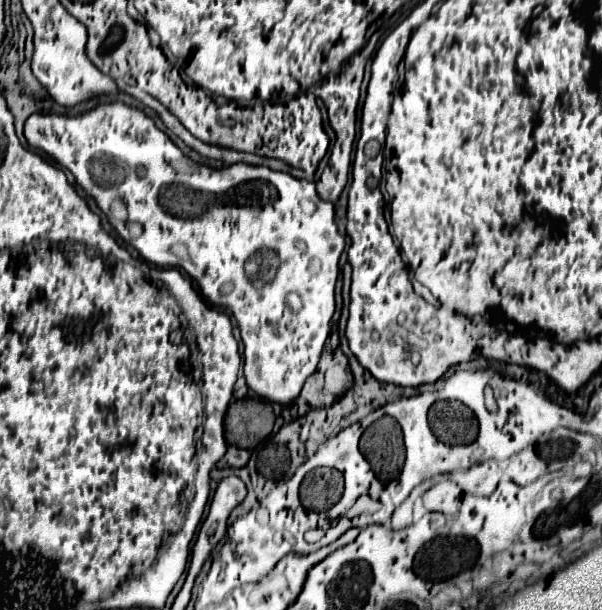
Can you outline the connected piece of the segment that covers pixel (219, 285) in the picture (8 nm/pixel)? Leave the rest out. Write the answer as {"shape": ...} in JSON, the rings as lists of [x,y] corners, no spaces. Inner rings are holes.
{"shape":[[[115,100],[115,102],[103,102],[103,104],[95,104],[95,108],[91,108],[91,110],[87,110],[87,112],[83,112],[83,114],[77,114],[77,116],[71,116],[71,114],[67,113],[58,113],[58,112],[36,112],[31,114],[29,118],[27,118],[25,122],[25,138],[27,140],[27,144],[31,146],[31,148],[37,148],[37,150],[43,150],[43,152],[47,152],[51,158],[55,158],[61,166],[67,166],[67,170],[75,176],[75,180],[77,180],[77,184],[97,202],[97,206],[101,208],[101,212],[105,212],[107,214],[107,218],[109,218],[109,222],[111,222],[111,226],[119,232],[119,236],[125,240],[125,242],[129,242],[133,248],[137,248],[137,252],[147,260],[147,262],[151,262],[151,264],[157,264],[157,266],[171,266],[171,268],[183,268],[193,280],[197,280],[197,284],[201,286],[201,292],[205,294],[205,298],[209,298],[209,302],[213,302],[213,304],[221,304],[221,306],[227,306],[229,310],[231,310],[231,314],[235,316],[235,320],[237,320],[237,324],[239,324],[240,335],[242,339],[242,343],[245,344],[245,352],[243,352],[243,364],[244,364],[244,375],[247,378],[247,386],[253,390],[253,392],[257,392],[261,398],[267,398],[267,400],[271,400],[271,402],[279,402],[281,406],[287,406],[289,402],[293,402],[295,398],[297,398],[297,394],[301,392],[301,388],[303,388],[303,382],[305,382],[305,378],[307,376],[311,376],[315,370],[317,370],[317,364],[319,364],[319,356],[321,356],[321,350],[323,350],[323,344],[325,344],[325,340],[327,340],[327,336],[329,336],[329,320],[331,320],[331,316],[333,316],[333,310],[335,310],[335,282],[337,282],[337,276],[339,276],[339,256],[341,256],[341,252],[343,252],[343,248],[345,248],[345,238],[339,234],[339,230],[337,230],[337,226],[335,226],[335,212],[333,212],[333,204],[331,202],[325,202],[325,200],[321,200],[319,196],[317,196],[317,192],[315,192],[315,184],[311,184],[311,182],[307,182],[307,180],[297,180],[297,178],[293,178],[293,176],[289,176],[289,174],[285,174],[285,172],[275,172],[275,170],[271,170],[271,168],[265,168],[265,166],[245,166],[245,164],[233,164],[233,166],[225,166],[225,168],[221,168],[221,170],[213,170],[213,168],[207,168],[207,166],[201,166],[201,164],[195,164],[193,160],[189,160],[171,140],[169,140],[169,136],[167,134],[163,134],[155,124],[153,124],[153,120],[151,118],[147,118],[141,110],[137,110],[137,108],[133,108],[133,106],[127,106],[127,104],[123,104],[123,102],[119,102],[119,100]],[[117,198],[121,198],[123,200],[123,204],[125,204],[125,208],[127,208],[127,220],[125,222],[121,222],[121,220],[117,220],[113,214],[111,214],[111,204],[117,200]],[[129,222],[139,222],[141,224],[141,228],[143,228],[143,232],[141,232],[141,236],[137,236],[137,238],[131,238],[131,234],[129,234]],[[261,248],[267,248],[267,250],[275,250],[277,252],[277,256],[279,256],[279,266],[277,266],[277,260],[275,258],[267,258],[267,252],[259,252],[257,256],[253,256],[249,262],[247,262],[247,258],[251,256],[251,254],[255,254],[257,250],[261,250]],[[245,262],[247,262],[247,272],[249,272],[249,276],[253,276],[255,278],[255,282],[257,284],[263,284],[265,280],[263,280],[263,274],[265,274],[265,270],[271,266],[273,270],[271,272],[275,272],[275,278],[271,280],[271,282],[267,282],[263,288],[255,288],[253,286],[253,282],[247,278],[247,272],[245,272]],[[287,294],[299,294],[299,298],[301,298],[301,302],[303,302],[303,306],[301,306],[301,310],[297,310],[297,312],[293,312],[291,308],[289,308],[289,304],[287,304]]]}

